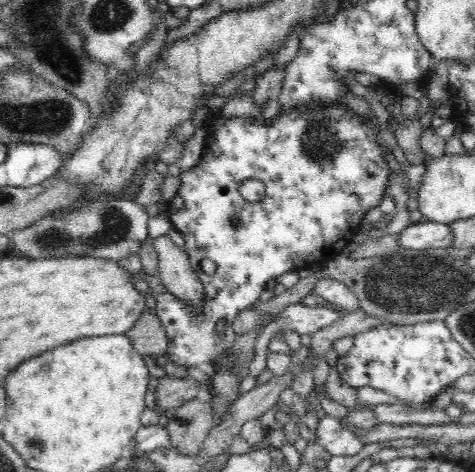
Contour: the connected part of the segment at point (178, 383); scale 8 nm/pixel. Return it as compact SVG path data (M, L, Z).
M167 375L160 378L158 382L156 402L164 412L179 408L187 401L200 398L200 384L192 377L173 378Z

